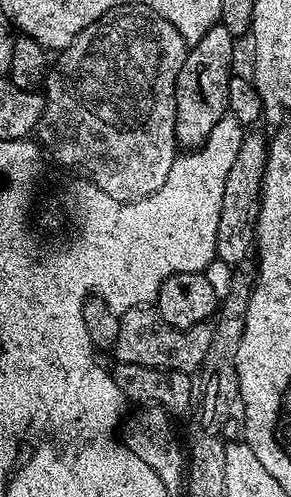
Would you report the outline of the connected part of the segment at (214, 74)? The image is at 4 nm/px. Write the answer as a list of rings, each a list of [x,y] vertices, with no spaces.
[[[217,23],[206,31],[206,35],[191,42],[182,71],[176,80],[176,143],[181,150],[191,151],[206,143],[210,131],[228,113],[228,79],[233,76],[232,32]]]

